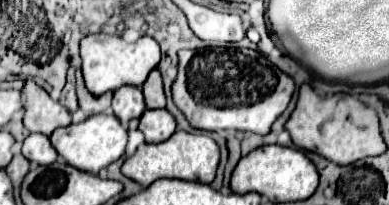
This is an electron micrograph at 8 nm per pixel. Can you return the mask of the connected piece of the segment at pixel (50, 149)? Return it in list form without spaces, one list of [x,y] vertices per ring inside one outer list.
[[[31,133],[25,141],[23,141],[23,155],[37,165],[51,165],[59,159],[57,149],[53,147],[51,139],[41,135],[41,133]]]

